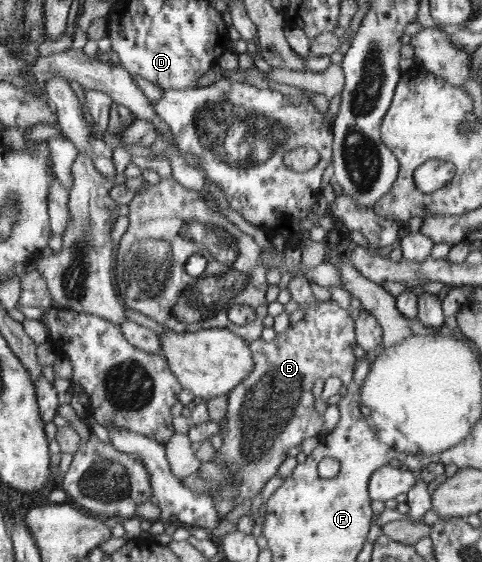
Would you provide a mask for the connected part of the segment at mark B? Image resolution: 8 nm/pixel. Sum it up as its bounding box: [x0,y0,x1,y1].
[198,274,359,504]

